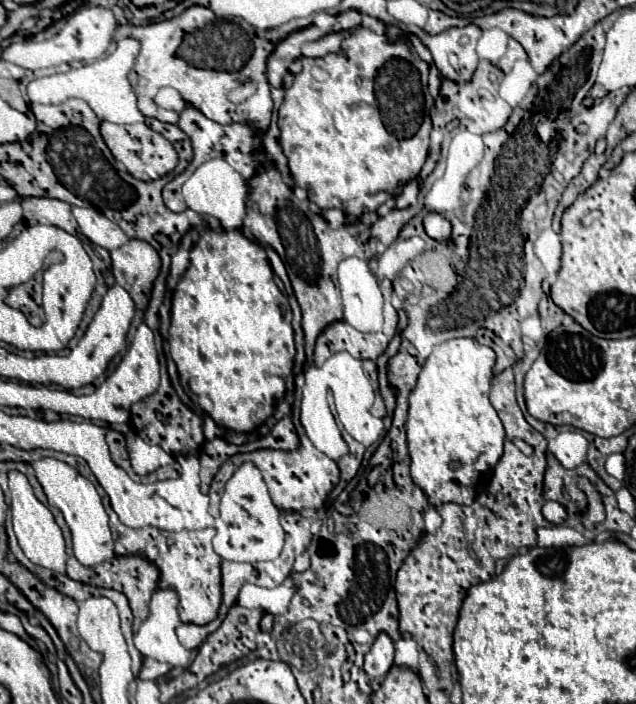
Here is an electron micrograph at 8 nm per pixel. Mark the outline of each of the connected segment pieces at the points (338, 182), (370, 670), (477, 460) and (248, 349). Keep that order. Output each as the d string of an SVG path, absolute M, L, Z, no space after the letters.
M358 27L350 37L346 37L342 41L342 49L344 53L330 53L324 59L308 59L302 57L302 73L296 75L294 83L290 89L286 89L284 95L284 103L280 107L280 119L278 119L278 127L280 127L280 147L284 151L284 155L288 157L288 167L290 167L290 175L294 179L296 185L302 185L308 189L308 199L320 207L320 209L330 209L336 207L340 211L344 211L344 215L352 215L352 217L360 217L366 211L376 211L386 199L388 195L396 195L398 189L408 183L410 179L418 177L426 155L428 155L430 145L430 129L432 129L432 121L428 115L428 109L432 107L432 97L428 95L428 65L422 63L422 59L414 57L414 51L408 47L406 41L398 39L398 41L388 41L384 35L376 35L370 29Z
M380 631L364 655L364 671L368 675L386 675L394 665L394 643L386 631Z
M472 337L450 339L434 347L430 357L426 359L422 373L414 391L410 393L410 409L406 419L406 437L408 437L408 451L410 451L410 475L412 481L424 491L428 503L438 507L442 503L458 503L470 505L490 483L494 465L502 457L502 443L504 443L504 427L488 401L490 381L492 381L492 367L496 355L490 347L480 345Z
M206 229L206 231L200 233L198 245L190 251L190 267L186 269L186 273L178 281L174 297L172 297L172 325L170 325L168 343L170 343L170 355L172 355L172 359L178 367L178 375L180 375L182 385L196 395L196 399L198 399L196 403L200 405L200 409L206 415L210 415L216 421L216 425L232 429L236 433L250 433L256 427L260 427L274 413L276 403L286 393L286 377L292 373L294 355L296 355L294 331L292 325L290 325L292 317L292 311L288 307L288 299L286 299L286 293L284 293L284 285L278 279L278 275L274 275L274 271L268 263L266 251L262 247L258 247L256 243L246 239L240 231L212 231L212 229Z

